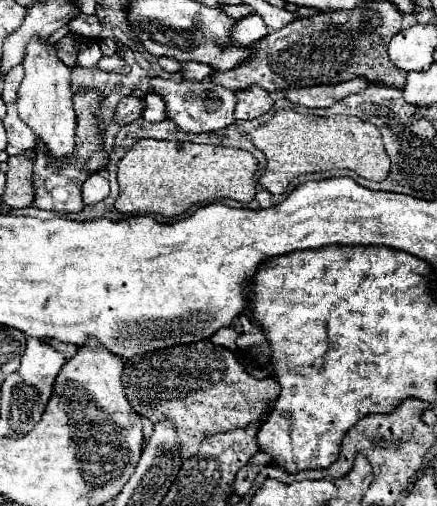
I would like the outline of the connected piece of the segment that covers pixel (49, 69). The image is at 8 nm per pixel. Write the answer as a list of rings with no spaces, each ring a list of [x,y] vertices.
[[[31,42],[27,46],[27,56],[23,60],[25,78],[17,92],[17,108],[19,118],[35,132],[35,136],[45,144],[47,152],[55,160],[65,160],[75,150],[75,110],[73,110],[73,94],[69,90],[69,76],[71,68],[65,66],[55,50],[47,46],[47,42]]]

